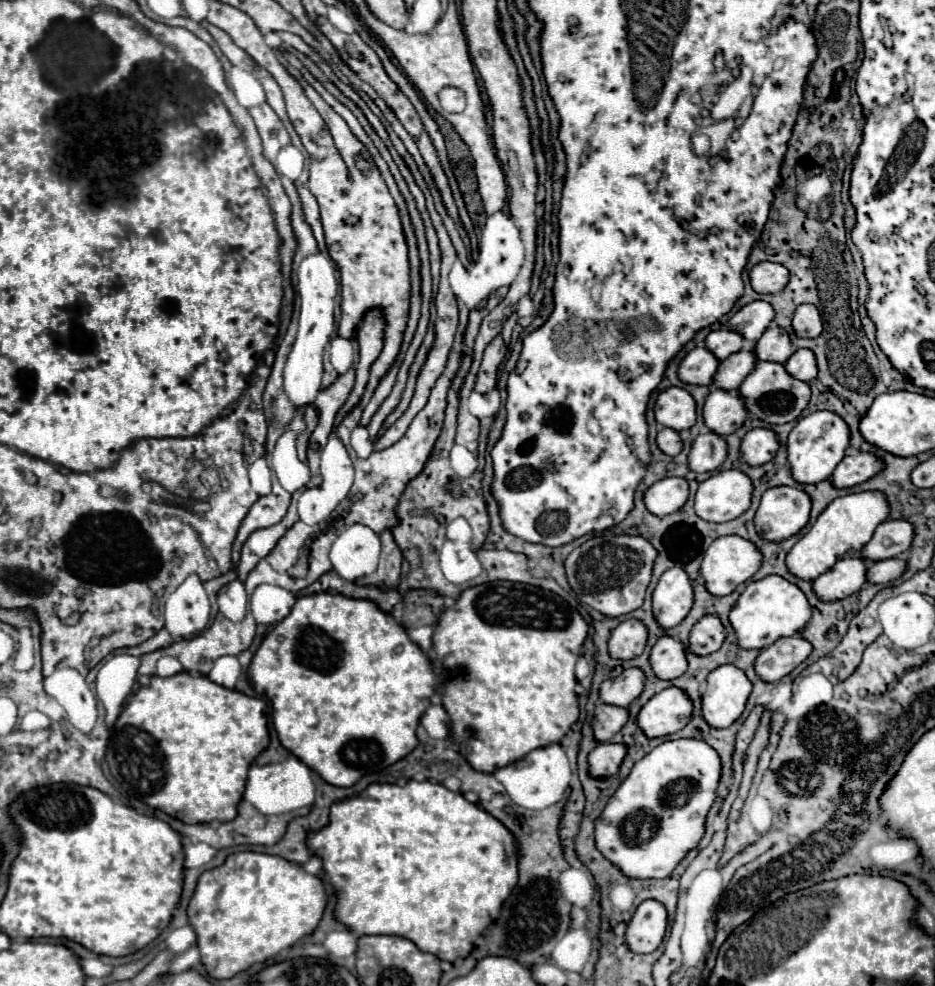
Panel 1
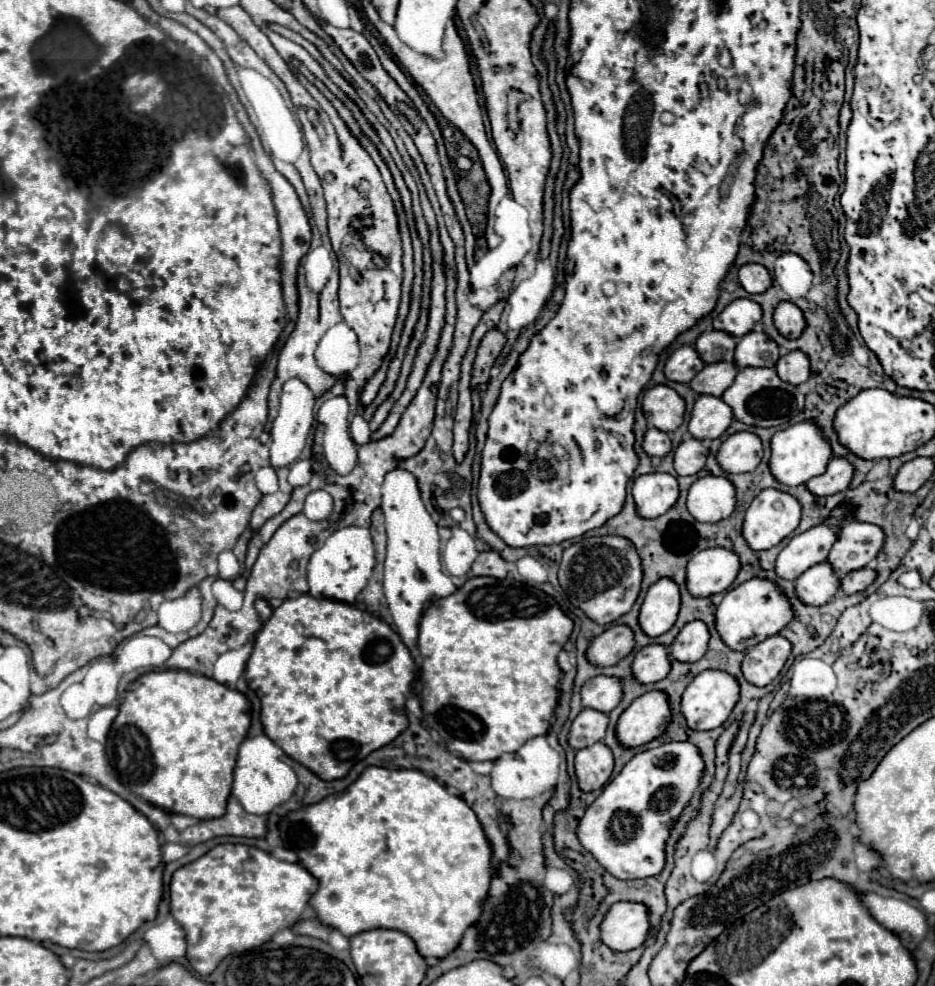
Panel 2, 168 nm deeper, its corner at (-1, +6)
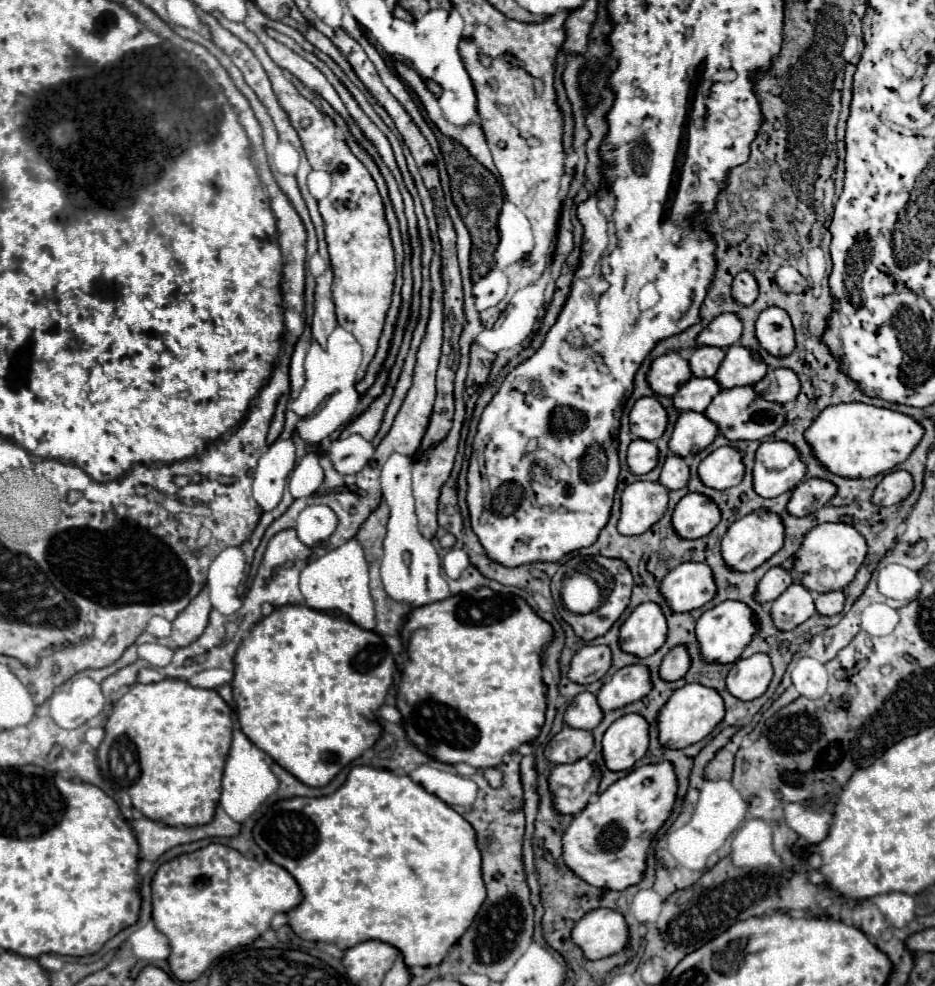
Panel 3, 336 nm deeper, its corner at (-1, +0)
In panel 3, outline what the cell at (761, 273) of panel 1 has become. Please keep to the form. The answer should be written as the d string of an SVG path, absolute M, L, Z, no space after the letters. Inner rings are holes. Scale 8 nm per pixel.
M749 271L737 273L733 277L733 283L731 283L731 295L733 295L733 299L737 303L751 305L759 295L759 285L757 285L755 277Z

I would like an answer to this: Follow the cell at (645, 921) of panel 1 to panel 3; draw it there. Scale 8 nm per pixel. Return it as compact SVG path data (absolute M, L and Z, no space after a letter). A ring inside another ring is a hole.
M613 909L589 911L571 931L571 941L587 959L603 959L621 951L627 939L627 923L623 915Z

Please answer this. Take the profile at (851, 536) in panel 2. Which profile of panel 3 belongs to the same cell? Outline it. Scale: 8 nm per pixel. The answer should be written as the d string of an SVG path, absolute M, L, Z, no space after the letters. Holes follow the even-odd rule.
M821 523L813 527L799 545L799 551L791 555L791 571L797 573L797 579L807 591L811 593L829 593L829 591L841 591L845 589L857 569L861 567L863 559L867 555L867 543L861 533L857 533L847 523Z

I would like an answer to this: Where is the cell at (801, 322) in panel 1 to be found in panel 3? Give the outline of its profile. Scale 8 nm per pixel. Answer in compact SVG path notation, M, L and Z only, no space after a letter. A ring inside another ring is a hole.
M779 307L765 309L755 323L755 337L759 345L773 357L787 357L795 349L793 325L787 311Z

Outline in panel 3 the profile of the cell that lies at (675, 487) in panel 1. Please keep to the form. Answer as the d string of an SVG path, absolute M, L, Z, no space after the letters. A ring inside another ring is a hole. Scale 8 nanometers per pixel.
M635 481L621 493L621 517L617 531L621 535L641 535L657 523L667 511L667 489L659 483Z

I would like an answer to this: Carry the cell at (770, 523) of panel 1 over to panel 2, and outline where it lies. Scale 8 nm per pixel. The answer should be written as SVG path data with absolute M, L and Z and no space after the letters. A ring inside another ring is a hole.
M763 489L763 493L759 493L753 499L753 503L749 505L749 509L745 513L743 537L747 539L751 549L757 549L757 551L775 547L777 543L781 543L787 535L791 535L797 529L797 525L801 521L801 511L803 511L803 507L789 493L777 491L777 489Z

